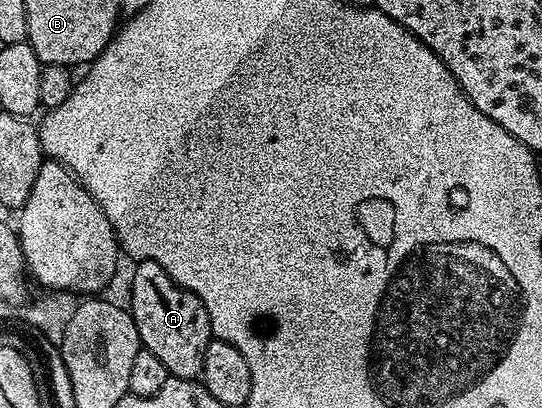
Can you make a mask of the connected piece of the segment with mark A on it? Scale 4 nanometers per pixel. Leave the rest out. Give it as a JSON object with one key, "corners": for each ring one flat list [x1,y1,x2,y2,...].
{"corners":[[142,259,136,264,133,280,129,283,129,303,127,310,133,316,135,329,139,329,139,337,144,350,155,353,163,365,167,365,170,376,174,379,197,379,203,369,203,353,207,353,209,340,213,338,211,321,207,317,207,309,203,301,195,293,183,289,159,265,150,259]]}

